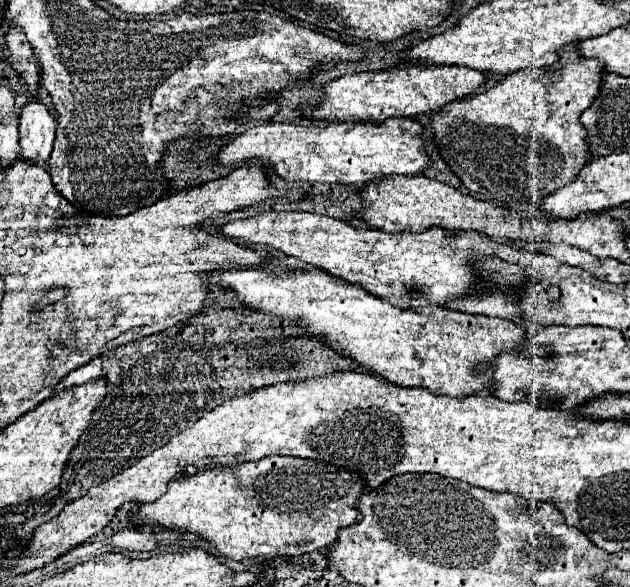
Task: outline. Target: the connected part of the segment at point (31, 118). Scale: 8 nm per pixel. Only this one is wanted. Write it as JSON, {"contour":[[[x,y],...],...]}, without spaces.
{"contour":[[[38,101],[26,103],[20,115],[20,147],[22,147],[20,157],[36,165],[48,161],[56,125],[58,125],[56,117],[48,111],[46,105]]]}

